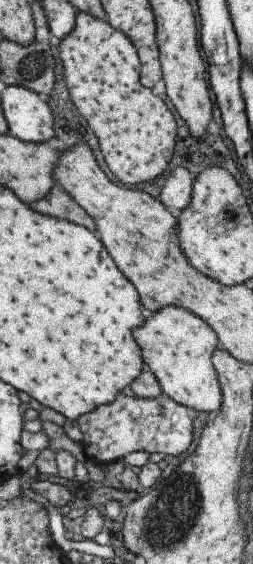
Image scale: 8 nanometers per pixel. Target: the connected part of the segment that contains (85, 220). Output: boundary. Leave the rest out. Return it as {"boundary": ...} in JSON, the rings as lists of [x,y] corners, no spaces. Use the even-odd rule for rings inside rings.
{"boundary":[[[54,184],[43,198],[29,204],[29,208],[33,208],[35,212],[41,212],[41,214],[68,220],[95,234],[93,219],[57,184]]]}

